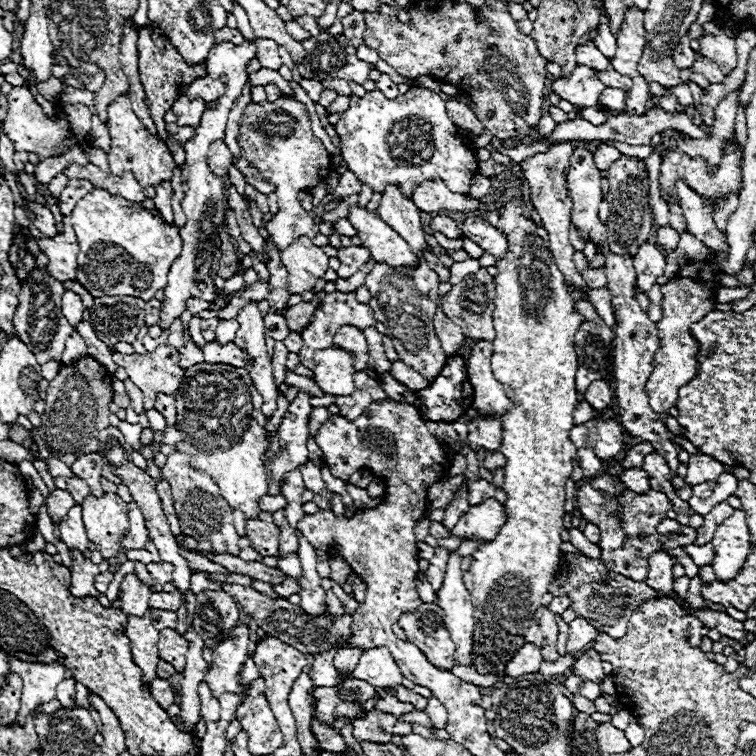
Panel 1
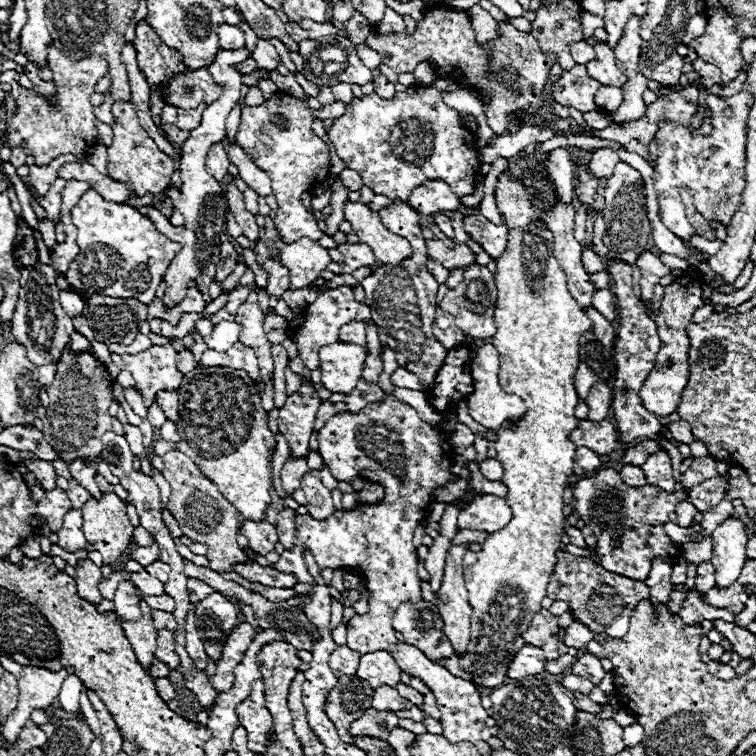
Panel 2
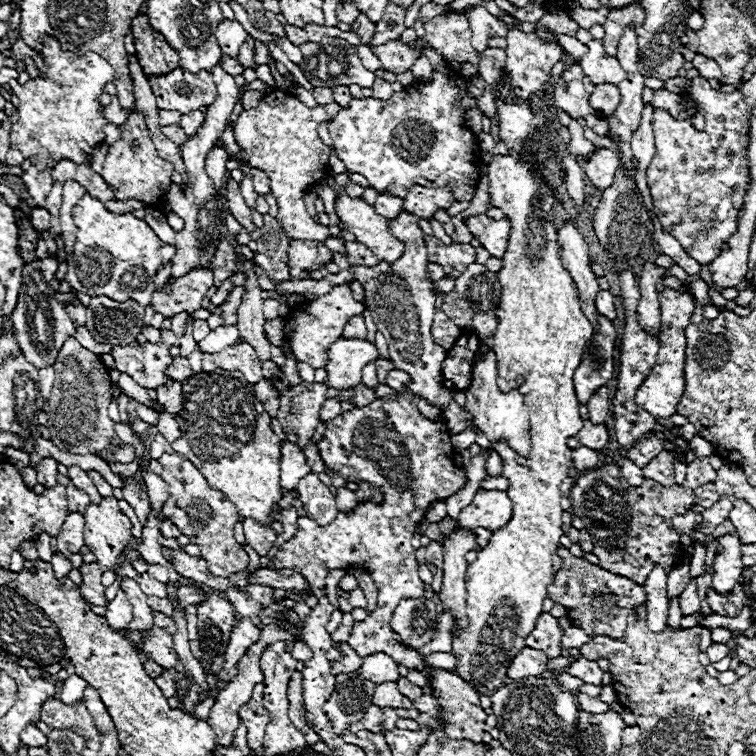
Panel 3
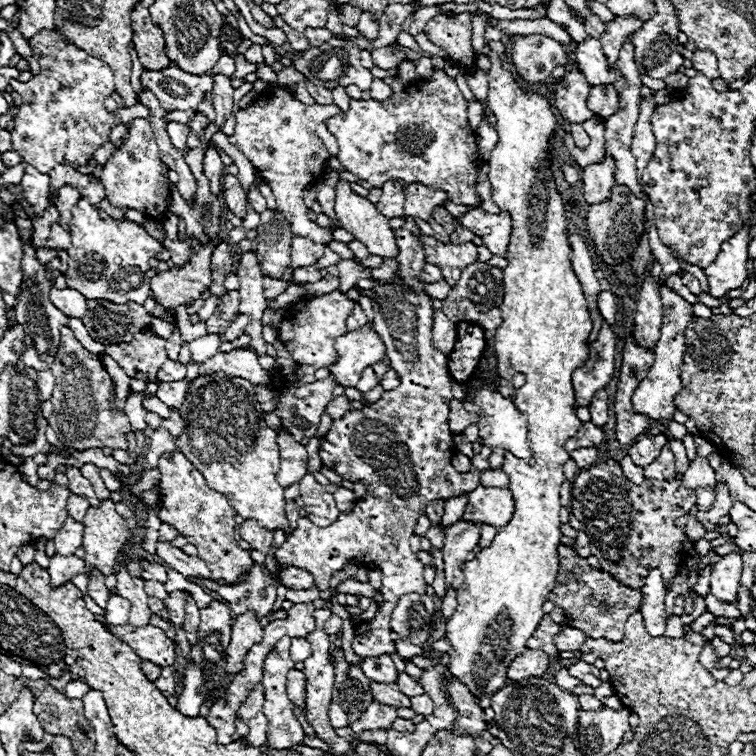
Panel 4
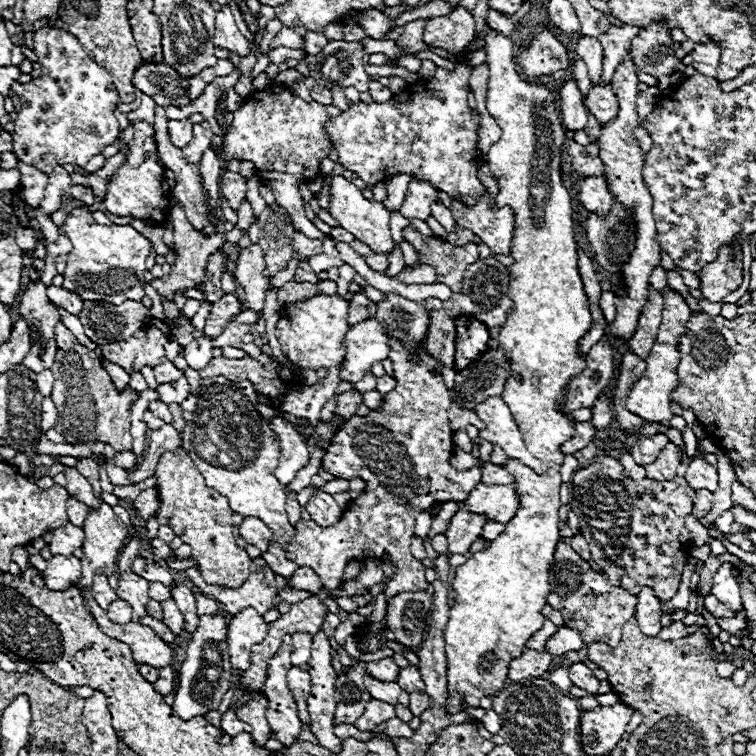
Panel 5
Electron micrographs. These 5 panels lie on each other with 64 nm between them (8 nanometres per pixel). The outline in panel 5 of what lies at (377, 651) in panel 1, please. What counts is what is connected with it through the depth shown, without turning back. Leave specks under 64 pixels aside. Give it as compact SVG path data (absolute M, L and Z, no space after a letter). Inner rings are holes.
M380 658L376 662L368 662L366 672L380 682L396 682L400 668L396 666L396 662L392 658Z

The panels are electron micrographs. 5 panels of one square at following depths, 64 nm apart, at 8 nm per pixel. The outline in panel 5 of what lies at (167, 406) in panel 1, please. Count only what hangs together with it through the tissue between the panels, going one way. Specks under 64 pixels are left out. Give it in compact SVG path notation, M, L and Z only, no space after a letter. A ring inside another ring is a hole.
M180 378L170 384L158 384L158 396L164 404L182 404L190 394L190 384L186 378Z

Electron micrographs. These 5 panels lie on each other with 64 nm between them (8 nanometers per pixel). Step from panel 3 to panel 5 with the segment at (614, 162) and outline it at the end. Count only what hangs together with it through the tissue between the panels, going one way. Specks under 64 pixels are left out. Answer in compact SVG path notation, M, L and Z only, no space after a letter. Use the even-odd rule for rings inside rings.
M586 176L580 180L580 202L596 214L606 214L612 206L612 194L606 176Z

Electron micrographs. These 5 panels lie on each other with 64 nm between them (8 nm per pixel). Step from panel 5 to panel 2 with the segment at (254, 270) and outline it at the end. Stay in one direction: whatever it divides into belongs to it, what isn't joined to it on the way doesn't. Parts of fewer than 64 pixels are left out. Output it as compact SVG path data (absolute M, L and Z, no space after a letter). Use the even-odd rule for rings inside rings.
M252 290L248 300L238 308L236 322L240 324L240 336L238 342L244 346L252 348L258 362L260 362L260 378L256 382L264 382L264 390L260 392L262 396L262 408L270 412L274 408L274 386L272 386L272 356L270 356L270 342L264 334L262 322L264 322L264 312L258 306L258 294Z

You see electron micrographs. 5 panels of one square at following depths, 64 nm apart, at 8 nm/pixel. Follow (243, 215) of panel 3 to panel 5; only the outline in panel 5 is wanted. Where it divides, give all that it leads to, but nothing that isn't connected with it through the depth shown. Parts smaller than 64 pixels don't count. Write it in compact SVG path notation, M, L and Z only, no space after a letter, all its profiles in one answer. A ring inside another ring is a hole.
M226 172L222 176L222 196L228 200L228 204L236 212L242 200L246 198L246 180L240 174Z

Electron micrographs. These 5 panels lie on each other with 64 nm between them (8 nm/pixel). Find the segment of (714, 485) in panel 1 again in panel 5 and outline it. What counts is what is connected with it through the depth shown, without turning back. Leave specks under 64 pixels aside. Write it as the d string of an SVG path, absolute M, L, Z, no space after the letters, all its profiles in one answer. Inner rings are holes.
M698 490L698 492L696 492L696 498L694 498L694 514L696 514L696 516L704 516L704 514L712 508L712 500L714 500L712 492L708 492L708 490Z

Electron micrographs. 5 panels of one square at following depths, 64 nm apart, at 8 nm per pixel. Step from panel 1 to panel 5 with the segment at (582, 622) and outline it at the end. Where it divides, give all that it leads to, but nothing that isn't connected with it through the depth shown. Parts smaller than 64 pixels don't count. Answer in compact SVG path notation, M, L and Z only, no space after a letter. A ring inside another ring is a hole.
M560 626L556 634L548 640L548 652L552 656L562 656L564 652L570 652L570 650L578 652L582 646L584 646L582 636L568 626Z

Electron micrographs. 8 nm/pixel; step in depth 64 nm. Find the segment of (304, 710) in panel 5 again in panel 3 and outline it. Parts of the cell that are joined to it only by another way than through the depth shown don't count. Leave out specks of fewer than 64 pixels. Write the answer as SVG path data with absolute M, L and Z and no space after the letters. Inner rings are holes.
M296 670L296 674L292 674L290 682L288 682L288 702L290 702L290 716L292 716L292 724L296 726L296 730L300 730L306 738L308 746L314 746L316 742L320 742L320 738L316 736L316 732L308 726L306 718L304 718L304 698L302 698L302 672Z

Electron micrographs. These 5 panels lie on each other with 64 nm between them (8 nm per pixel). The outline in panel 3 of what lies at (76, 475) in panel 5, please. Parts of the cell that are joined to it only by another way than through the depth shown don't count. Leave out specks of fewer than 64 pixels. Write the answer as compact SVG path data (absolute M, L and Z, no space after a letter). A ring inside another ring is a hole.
M68 466L68 478L70 478L80 490L84 490L84 492L90 496L90 502L100 502L100 500L102 500L102 496L98 494L94 482L88 478L88 474L86 474L82 468L78 468L78 466Z

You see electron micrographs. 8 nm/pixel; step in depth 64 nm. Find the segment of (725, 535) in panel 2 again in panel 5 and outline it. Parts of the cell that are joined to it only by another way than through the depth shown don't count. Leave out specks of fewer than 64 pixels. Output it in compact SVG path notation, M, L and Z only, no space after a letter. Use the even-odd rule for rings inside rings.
M724 562L718 568L718 572L714 574L710 594L714 594L722 604L726 604L734 612L738 612L742 606L742 598L740 598L740 586L738 586L738 578L736 578L734 570L738 570L736 564Z

